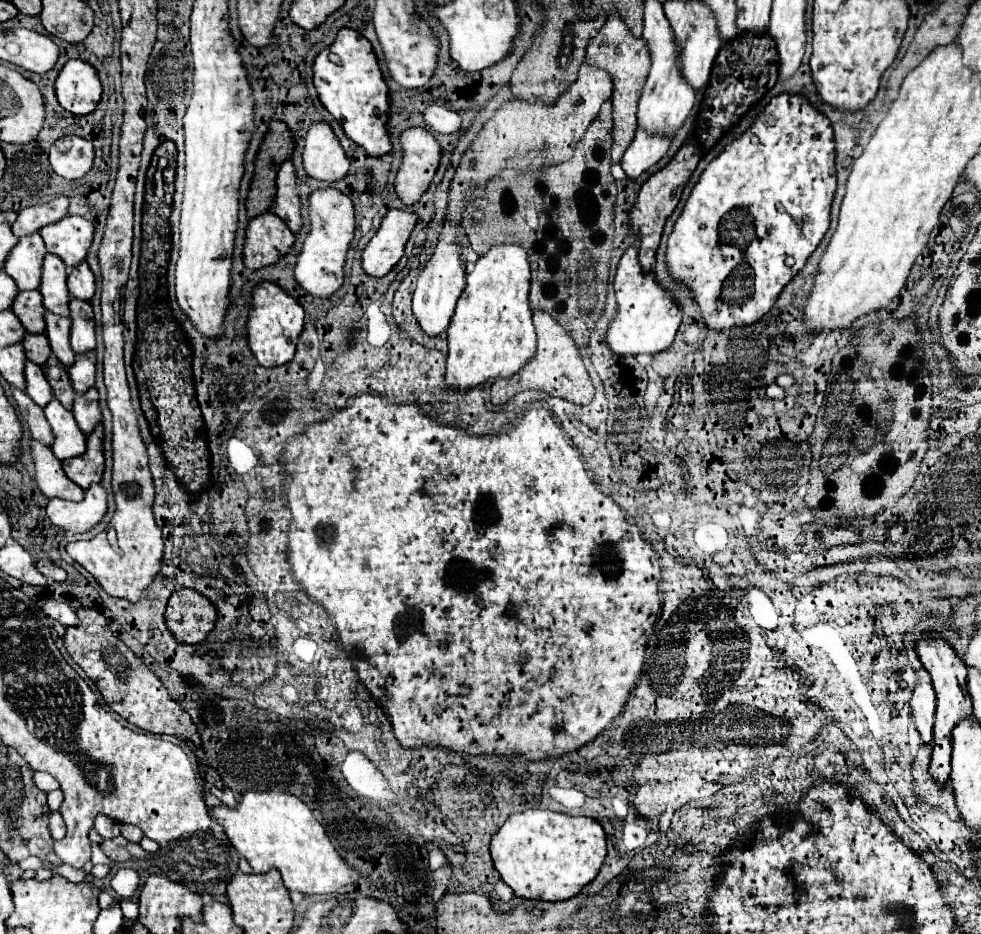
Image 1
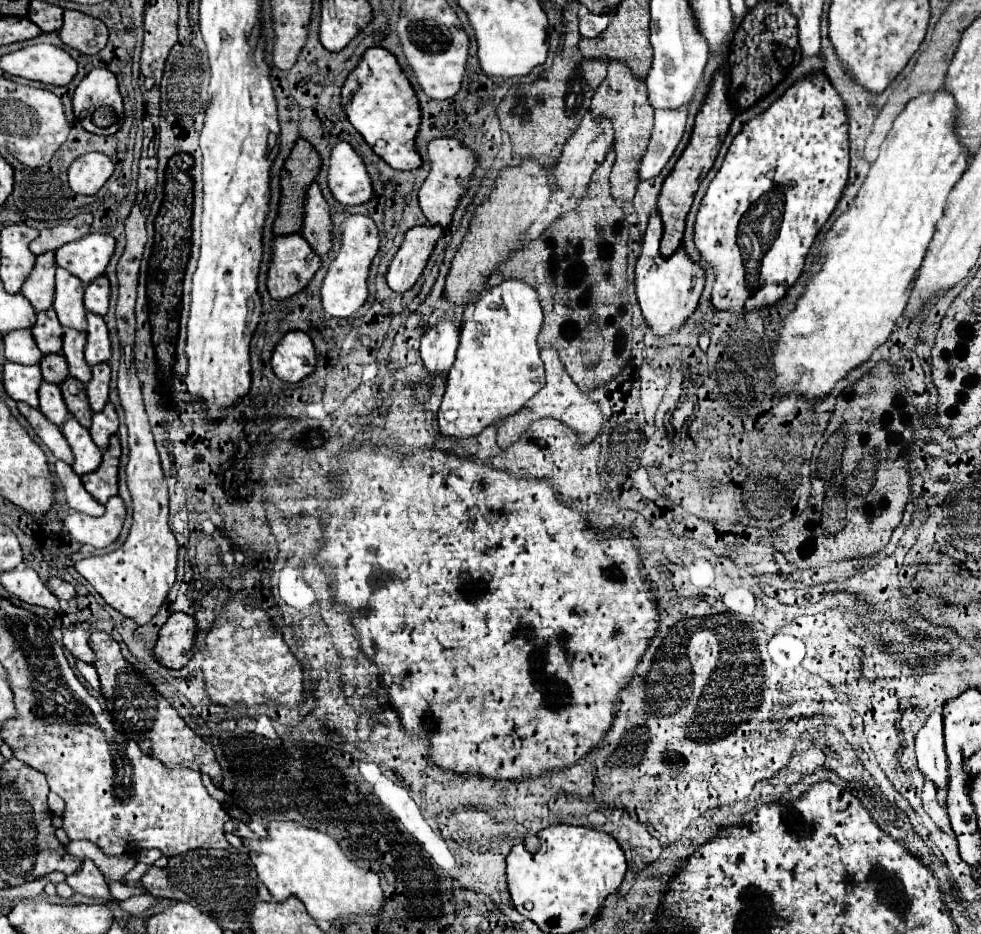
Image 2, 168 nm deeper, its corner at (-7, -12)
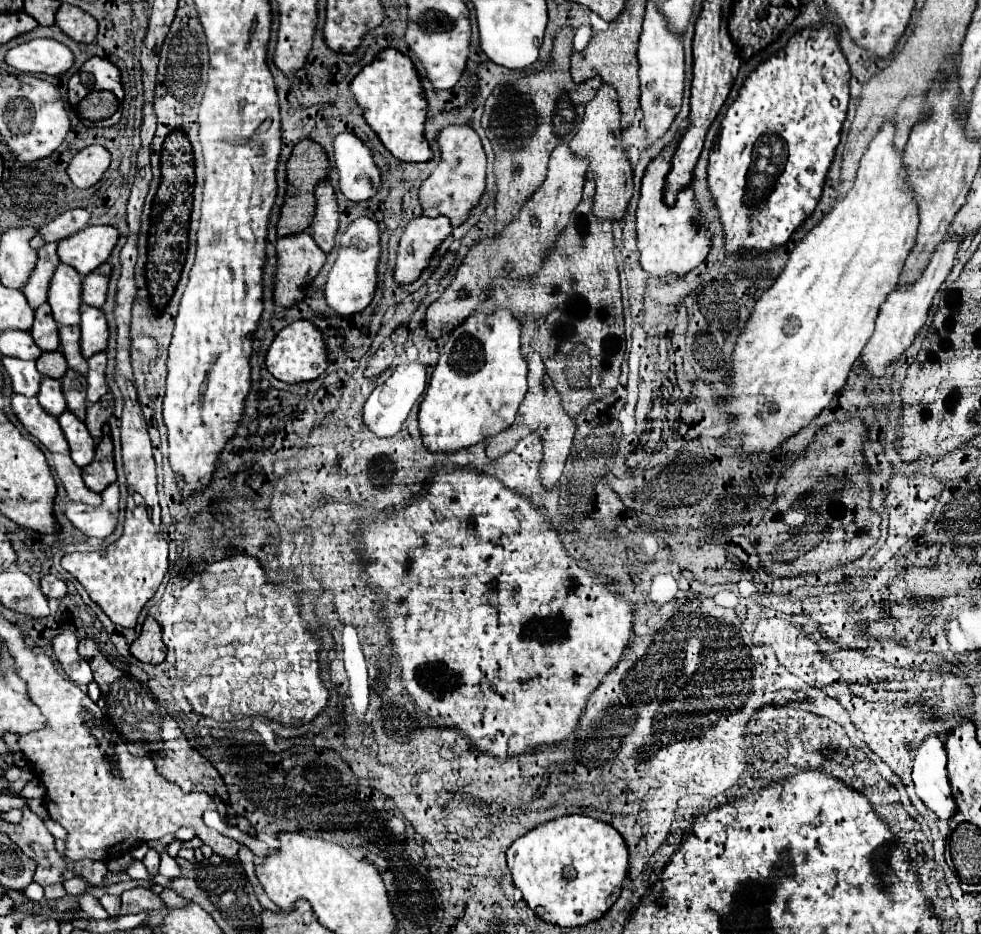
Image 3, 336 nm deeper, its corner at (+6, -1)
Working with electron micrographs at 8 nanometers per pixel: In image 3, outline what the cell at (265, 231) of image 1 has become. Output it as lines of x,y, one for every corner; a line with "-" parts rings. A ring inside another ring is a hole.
302,231
302,233
278,237
276,259
278,261
276,261
276,273
274,273
274,303
278,307
292,307
294,303
298,303
304,297
302,287
316,277
316,273
324,265
326,253
318,249
314,239
306,231

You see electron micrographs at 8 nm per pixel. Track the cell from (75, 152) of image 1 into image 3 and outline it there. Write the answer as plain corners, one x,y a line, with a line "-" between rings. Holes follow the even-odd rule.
88,145
72,157
66,171
76,187
86,189
92,187
96,181
100,181
108,165
110,165
110,153
102,145

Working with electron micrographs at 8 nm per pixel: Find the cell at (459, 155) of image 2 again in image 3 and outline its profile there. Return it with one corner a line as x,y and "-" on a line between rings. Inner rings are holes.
448,125
436,135
436,143
440,147
440,161
436,169
430,173
430,177
420,185
418,197
420,205
424,209
424,215
438,217
444,215
450,219
454,227
464,223
468,219
470,209
478,203
480,195
484,193
484,181
486,181
486,155
480,143
480,137
472,127
464,125

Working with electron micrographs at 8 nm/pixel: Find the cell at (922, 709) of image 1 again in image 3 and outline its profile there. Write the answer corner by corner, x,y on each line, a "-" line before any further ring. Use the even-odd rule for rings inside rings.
928,735
914,749
912,781
916,795
932,809
940,819
948,821
954,813
954,797
950,795
950,783
946,777
946,751
938,735

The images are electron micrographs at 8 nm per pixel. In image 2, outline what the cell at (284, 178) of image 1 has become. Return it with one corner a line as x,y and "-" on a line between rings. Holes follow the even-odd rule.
313,182
307,192
305,224
301,236
311,244
311,248
317,254
325,256
331,250
331,232
333,232
333,222
331,222
329,204
321,194
319,184

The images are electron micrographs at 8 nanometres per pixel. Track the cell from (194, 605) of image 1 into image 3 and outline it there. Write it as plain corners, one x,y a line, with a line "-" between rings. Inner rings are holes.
146,617
140,637
130,647
132,655
144,663
162,663
166,659
166,645
162,641
162,627
154,617

